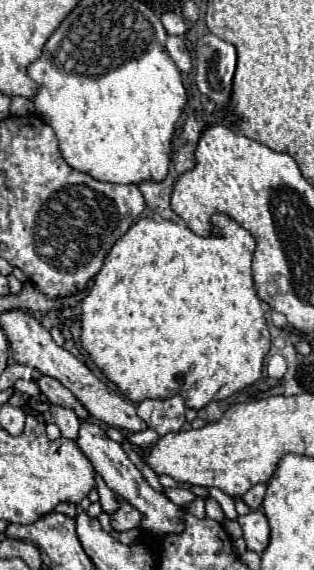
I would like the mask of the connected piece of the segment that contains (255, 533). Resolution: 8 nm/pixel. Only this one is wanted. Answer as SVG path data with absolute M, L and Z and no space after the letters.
M250 511L248 515L240 515L238 521L242 525L244 541L248 549L262 553L270 541L270 527L268 527L266 515L262 511Z

